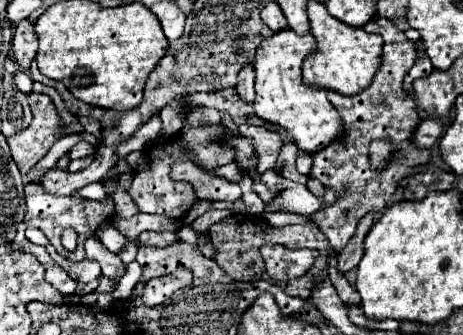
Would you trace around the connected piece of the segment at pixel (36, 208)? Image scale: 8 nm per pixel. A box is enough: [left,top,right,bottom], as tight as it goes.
[24,165,116,261]

